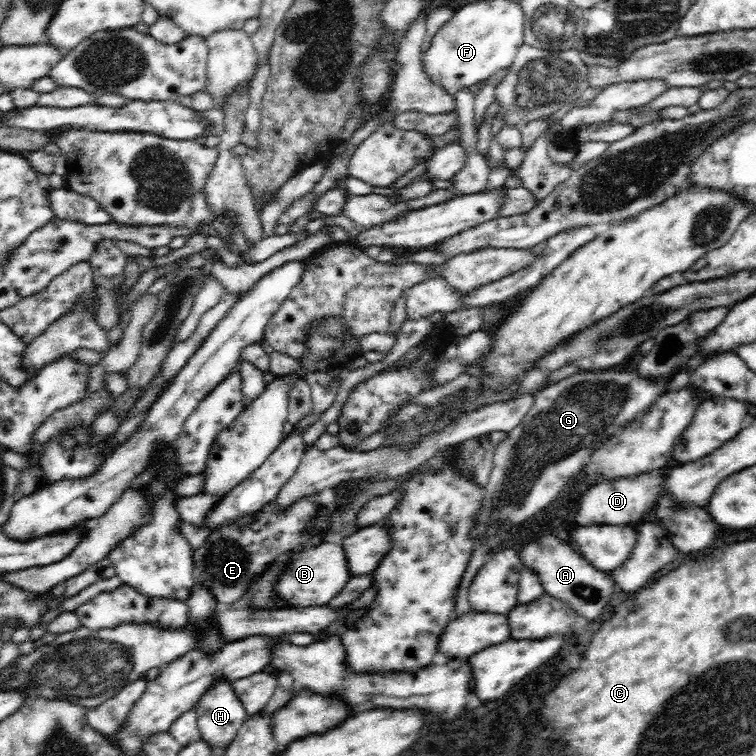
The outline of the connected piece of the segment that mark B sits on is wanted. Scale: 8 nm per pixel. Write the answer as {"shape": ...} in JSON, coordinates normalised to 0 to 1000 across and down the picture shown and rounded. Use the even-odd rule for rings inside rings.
{"shape":[[[422,718],[385,729],[380,734],[372,758],[361,772],[361,782],[370,803],[381,806],[423,803],[442,791],[463,765],[451,721]]]}

